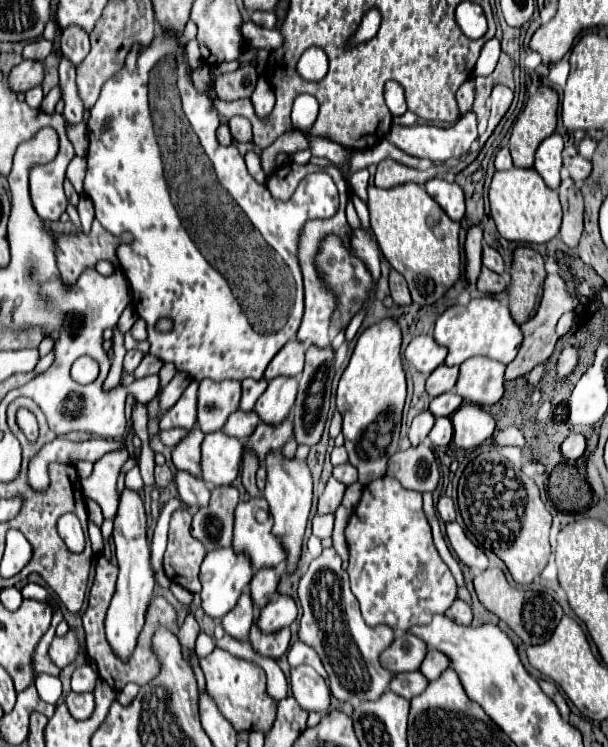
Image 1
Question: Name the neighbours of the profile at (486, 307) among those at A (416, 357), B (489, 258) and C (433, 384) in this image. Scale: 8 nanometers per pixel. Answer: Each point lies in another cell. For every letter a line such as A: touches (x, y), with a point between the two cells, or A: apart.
A: touches (440, 345)
B: apart
C: touches (451, 365)

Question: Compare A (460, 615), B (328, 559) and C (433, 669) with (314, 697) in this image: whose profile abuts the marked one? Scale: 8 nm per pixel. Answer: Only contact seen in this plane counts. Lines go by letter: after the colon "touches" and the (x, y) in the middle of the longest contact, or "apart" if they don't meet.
A: apart
B: touches (329, 689)
C: apart

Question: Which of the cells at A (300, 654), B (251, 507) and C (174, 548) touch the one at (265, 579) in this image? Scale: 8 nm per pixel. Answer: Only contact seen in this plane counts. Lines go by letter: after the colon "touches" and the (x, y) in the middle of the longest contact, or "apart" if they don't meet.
A: apart
B: touches (265, 566)
C: apart

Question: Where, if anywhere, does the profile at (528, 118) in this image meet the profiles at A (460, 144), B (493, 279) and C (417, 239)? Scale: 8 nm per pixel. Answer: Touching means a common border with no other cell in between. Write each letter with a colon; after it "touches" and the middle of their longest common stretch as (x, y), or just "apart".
A: apart
B: apart
C: apart

